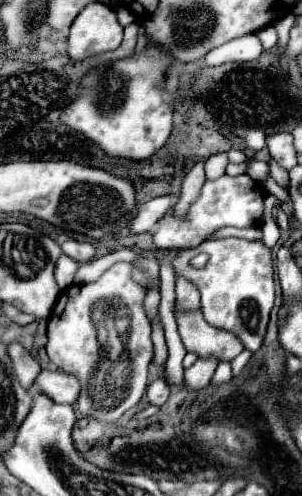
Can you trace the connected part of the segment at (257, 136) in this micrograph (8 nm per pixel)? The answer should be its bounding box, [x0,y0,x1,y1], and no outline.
[245,128,266,151]

